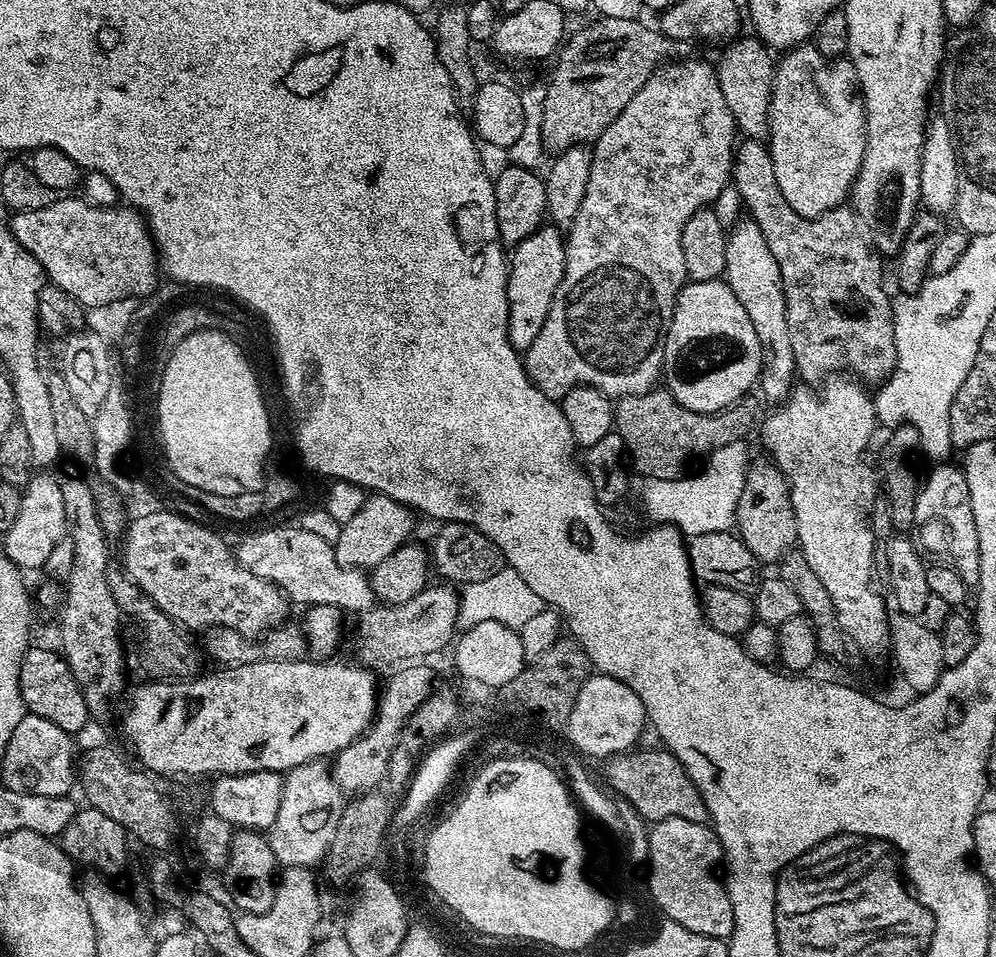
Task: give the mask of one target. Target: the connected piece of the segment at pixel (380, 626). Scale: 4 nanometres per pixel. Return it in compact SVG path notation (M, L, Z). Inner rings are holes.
M444 582L439 583L433 583L418 594L414 594L410 602L384 607L373 606L368 611L359 613L360 657L358 660L361 665L396 666L401 662L416 662L421 658L432 658L428 656L442 651L448 643L448 647L453 643L460 619L460 597L455 587Z

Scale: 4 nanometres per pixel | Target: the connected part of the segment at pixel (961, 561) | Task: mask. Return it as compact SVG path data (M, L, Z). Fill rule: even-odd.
M937 463L921 483L915 500L914 539L925 557L948 564L968 585L974 586L980 581L978 526L974 526L969 483L966 482L963 469L951 464Z

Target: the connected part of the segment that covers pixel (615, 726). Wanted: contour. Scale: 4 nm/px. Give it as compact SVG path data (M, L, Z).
M601 676L599 680L592 680L581 692L580 700L572 716L571 747L577 752L585 752L588 756L604 756L611 758L619 756L636 748L636 739L641 734L646 723L642 698L630 690L618 678Z

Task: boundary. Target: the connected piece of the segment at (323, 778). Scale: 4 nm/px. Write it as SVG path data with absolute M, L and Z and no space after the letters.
M323 759L299 764L283 773L284 789L278 814L266 835L270 850L274 850L277 865L284 868L312 868L319 865L328 853L334 830L344 813L345 793L340 791L332 769Z

